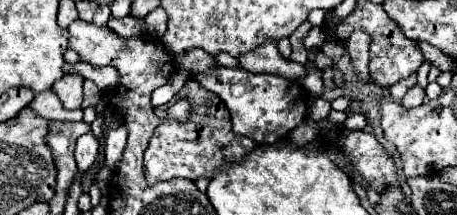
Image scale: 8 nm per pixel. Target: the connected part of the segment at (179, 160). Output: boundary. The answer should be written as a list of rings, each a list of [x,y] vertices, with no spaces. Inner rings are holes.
[[[187,80],[187,84],[181,88],[178,95],[174,96],[166,105],[154,108],[154,113],[161,118],[163,124],[155,130],[149,148],[145,150],[145,176],[147,184],[155,186],[157,182],[171,180],[171,178],[189,178],[189,180],[199,180],[199,178],[213,178],[215,170],[227,170],[233,164],[239,164],[243,156],[253,152],[259,144],[253,142],[253,138],[239,136],[231,130],[231,120],[229,120],[229,110],[223,106],[221,98],[215,96],[213,92],[205,90],[199,86],[195,80]],[[187,98],[193,102],[193,114],[201,114],[201,118],[193,118],[187,124],[179,122],[167,122],[166,111],[169,106],[175,104],[178,99]]]

